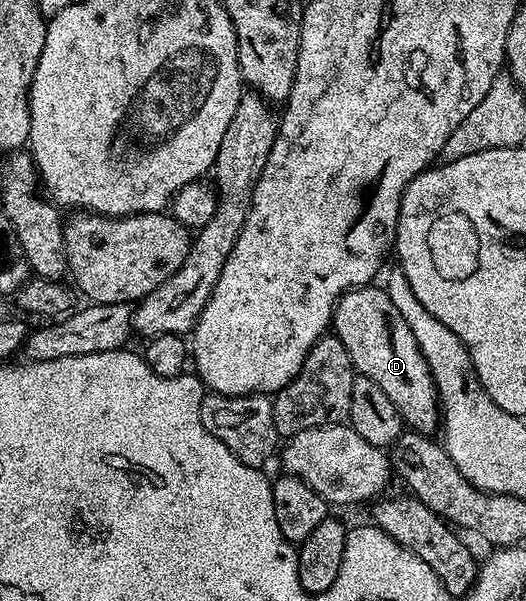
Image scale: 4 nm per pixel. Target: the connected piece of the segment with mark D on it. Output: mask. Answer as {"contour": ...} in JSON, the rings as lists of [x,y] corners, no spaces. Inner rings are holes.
{"contour":[[[380,285],[357,286],[353,290],[341,296],[333,308],[332,333],[341,341],[343,348],[347,348],[347,356],[351,356],[351,364],[354,371],[362,378],[375,380],[383,393],[395,404],[395,408],[401,413],[401,421],[408,429],[418,430],[420,434],[428,436],[436,435],[439,430],[439,399],[437,386],[431,376],[431,368],[415,340],[415,332],[403,320],[399,308],[391,304],[391,296]]]}

